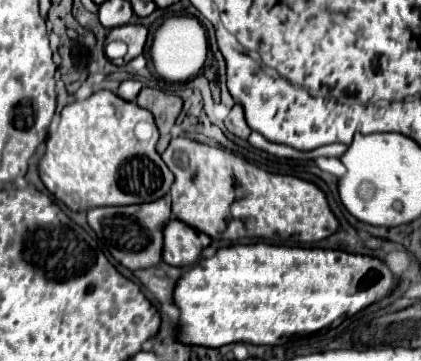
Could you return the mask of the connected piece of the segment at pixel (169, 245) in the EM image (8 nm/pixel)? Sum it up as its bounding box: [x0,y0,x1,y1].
[164,220,212,266]

